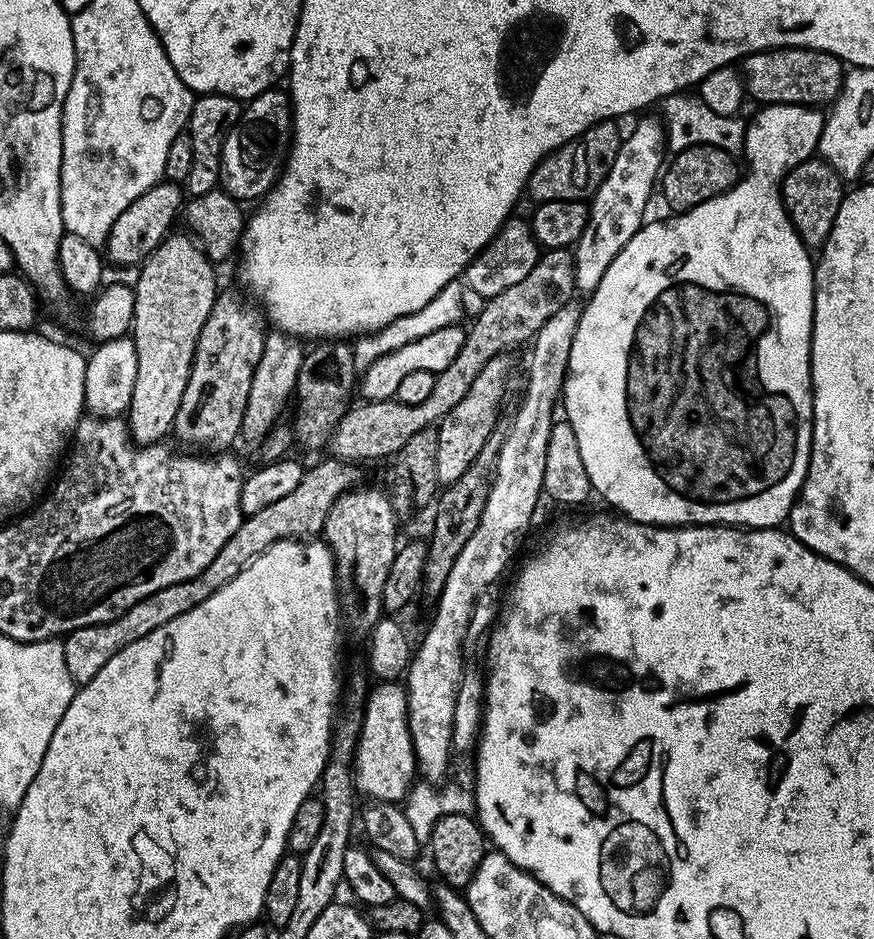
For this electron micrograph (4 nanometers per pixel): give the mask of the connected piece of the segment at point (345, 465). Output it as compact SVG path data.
M325 458L321 464L309 467L304 473L302 482L286 498L266 506L266 510L258 510L258 514L245 516L241 520L238 530L230 534L230 542L218 550L214 562L206 566L202 574L190 578L186 582L174 582L174 586L162 586L162 590L154 590L142 602L134 602L130 610L126 610L118 618L114 618L105 624L94 626L82 626L78 630L67 633L63 637L64 653L66 654L66 670L70 670L70 678L77 686L90 682L118 650L126 650L130 642L138 642L138 638L146 638L158 626L166 626L166 622L174 622L178 614L186 614L186 610L194 610L198 602L206 602L214 590L226 586L230 578L234 578L248 565L256 556L261 556L272 544L279 540L290 540L293 538L312 538L323 533L326 514L330 506L343 494L357 487L356 480L357 465L343 460Z

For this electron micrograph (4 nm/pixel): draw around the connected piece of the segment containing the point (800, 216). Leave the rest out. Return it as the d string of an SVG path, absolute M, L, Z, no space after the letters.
M809 158L789 168L780 185L780 196L784 199L784 208L790 222L805 248L823 248L834 226L834 218L838 218L838 206L842 206L845 195L846 181L838 175L834 166L830 166L822 158Z

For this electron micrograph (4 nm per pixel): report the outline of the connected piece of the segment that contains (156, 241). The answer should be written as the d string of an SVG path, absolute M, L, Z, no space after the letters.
M161 182L150 186L150 190L134 198L134 202L130 202L130 206L126 206L122 214L118 214L118 222L114 222L114 226L110 228L106 241L107 259L116 264L143 264L151 252L164 241L165 236L173 231L172 223L178 220L185 203L186 192L179 183Z

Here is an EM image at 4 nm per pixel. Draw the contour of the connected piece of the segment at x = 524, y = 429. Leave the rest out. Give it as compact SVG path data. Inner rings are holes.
M579 303L563 304L553 316L546 318L530 341L532 353L528 356L524 397L516 408L512 425L504 432L502 450L496 459L496 471L478 530L474 530L474 534L470 534L470 542L462 546L462 554L458 554L450 570L450 578L446 578L446 586L435 601L432 625L425 630L420 649L417 652L415 649L410 656L406 673L409 734L419 775L428 782L440 782L448 772L448 763L454 759L452 731L458 722L456 695L460 692L460 675L464 672L464 635L472 624L476 599L503 574L504 567L511 562L520 544L520 535L527 530L536 512L536 503L542 500L546 442L550 442L554 423L552 411L555 408L557 411L562 400L570 350L574 346L581 311Z

